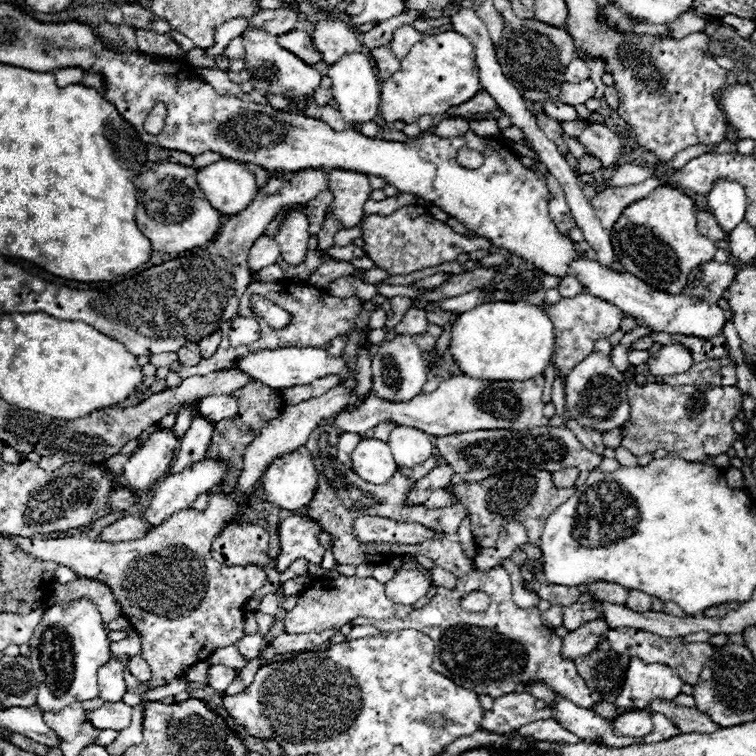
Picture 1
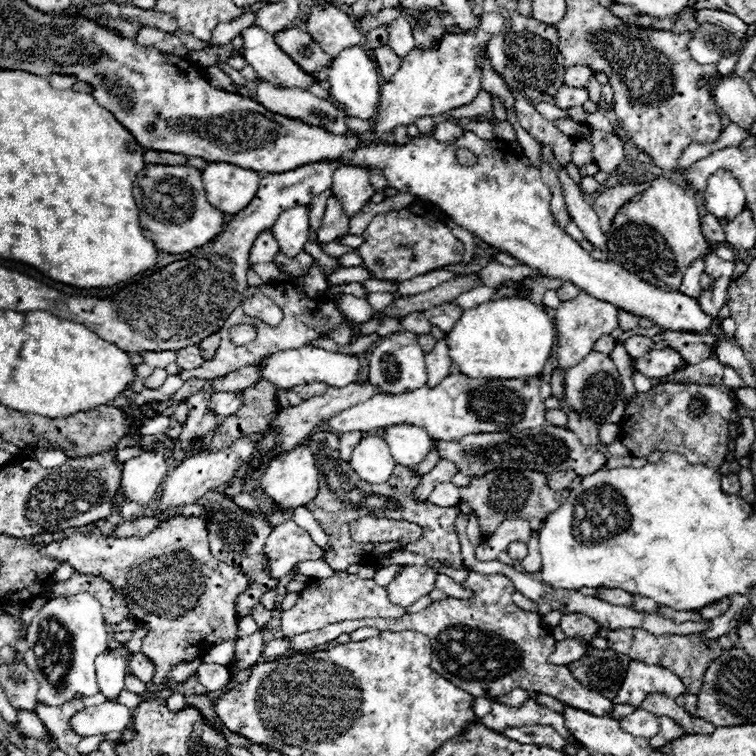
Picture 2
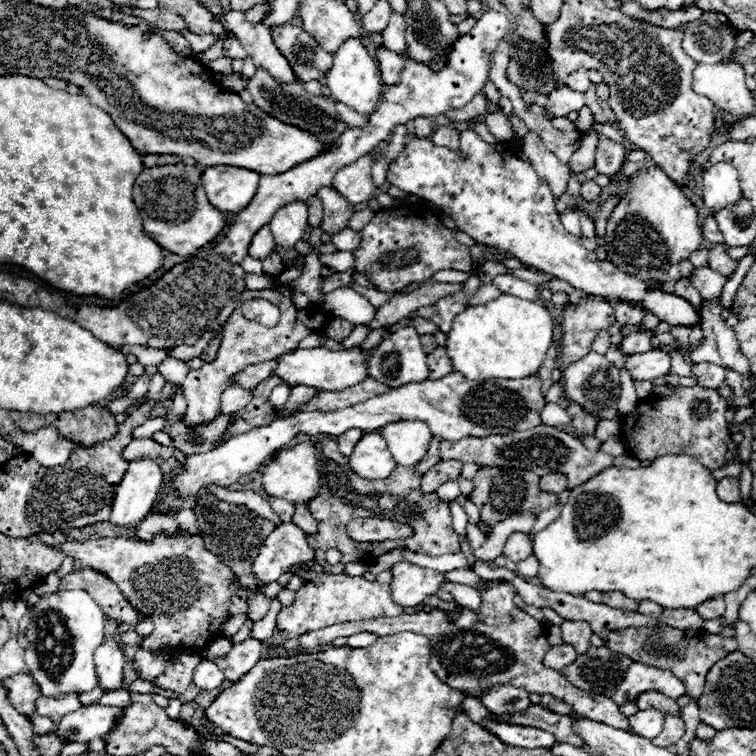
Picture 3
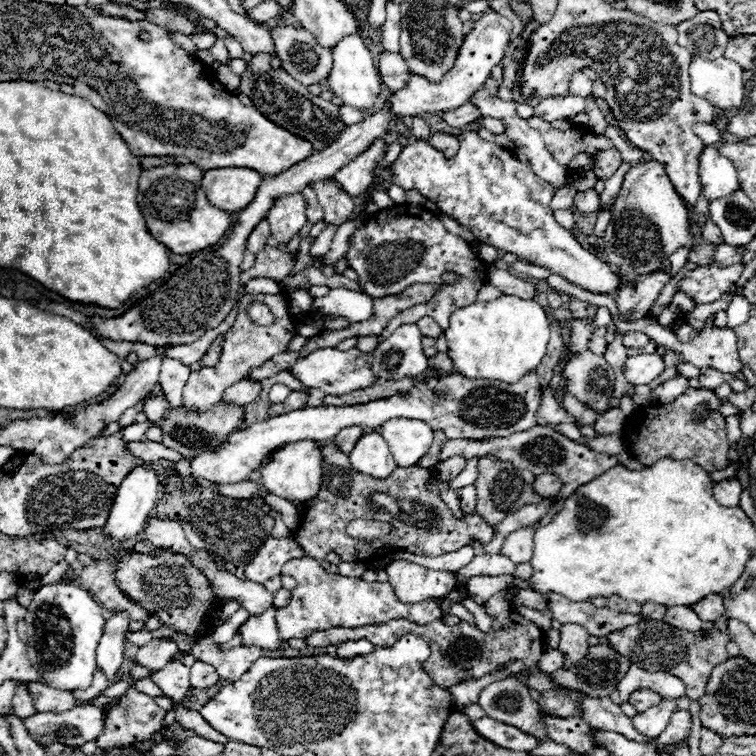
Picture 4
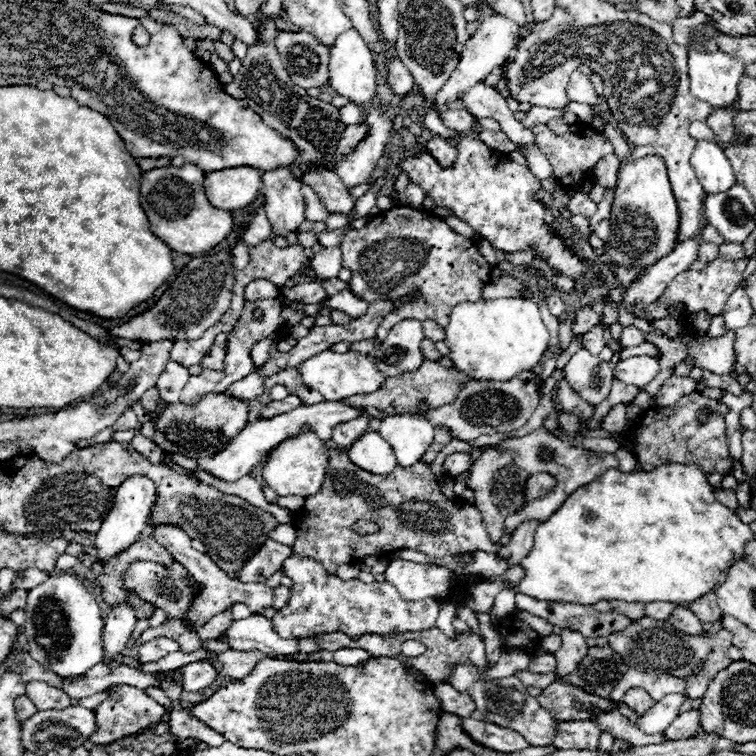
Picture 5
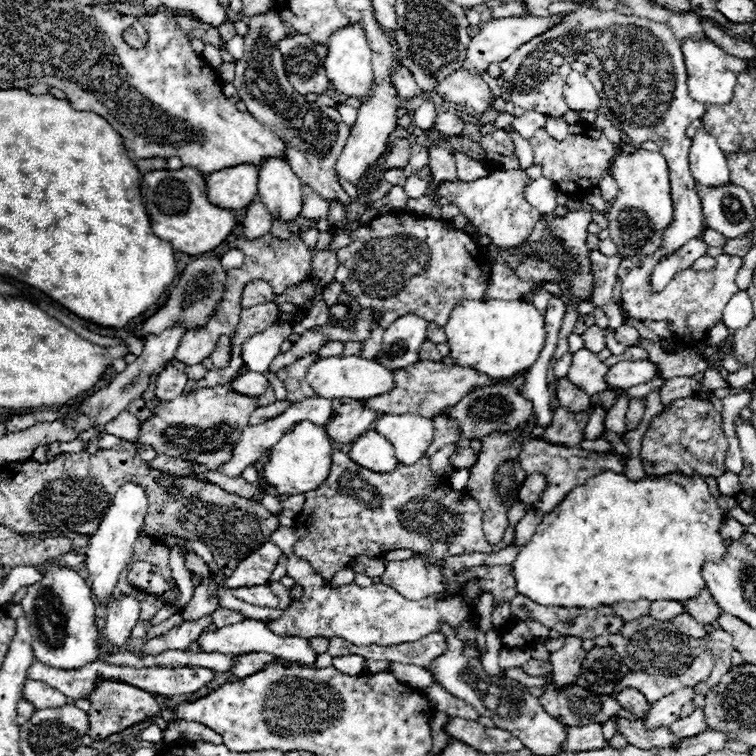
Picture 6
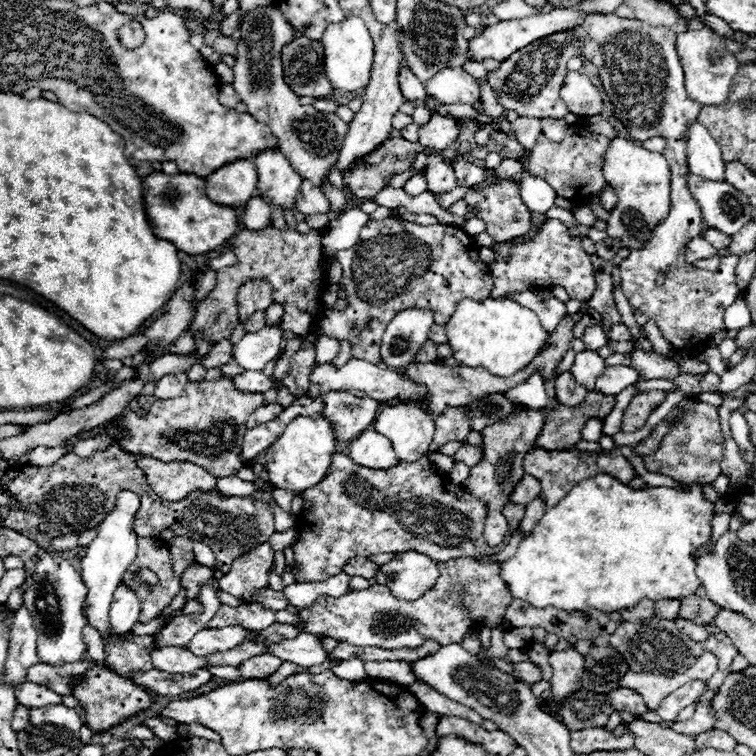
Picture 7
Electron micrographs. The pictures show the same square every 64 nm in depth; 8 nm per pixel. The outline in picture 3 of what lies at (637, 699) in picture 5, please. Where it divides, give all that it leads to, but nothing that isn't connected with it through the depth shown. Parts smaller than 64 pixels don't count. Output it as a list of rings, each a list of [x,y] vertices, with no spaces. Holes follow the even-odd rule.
[[[646,692],[646,694],[640,694],[638,700],[636,700],[636,706],[640,710],[650,710],[650,708],[656,708],[660,710],[662,714],[666,716],[680,716],[680,706],[676,704],[676,700],[660,694],[660,692]]]

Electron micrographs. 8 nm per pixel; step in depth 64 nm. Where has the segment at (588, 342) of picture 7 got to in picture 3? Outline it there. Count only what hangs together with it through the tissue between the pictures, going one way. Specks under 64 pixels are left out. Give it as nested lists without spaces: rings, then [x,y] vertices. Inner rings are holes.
[[[608,332],[598,334],[598,338],[592,342],[592,350],[594,352],[600,352],[600,354],[606,354],[610,346],[612,346],[612,342],[610,342],[610,334]]]

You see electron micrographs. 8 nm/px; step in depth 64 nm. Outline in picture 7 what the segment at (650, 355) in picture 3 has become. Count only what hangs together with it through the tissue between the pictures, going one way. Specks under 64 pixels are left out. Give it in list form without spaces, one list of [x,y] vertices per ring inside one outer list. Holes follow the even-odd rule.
[[[608,366],[602,372],[602,378],[598,378],[596,390],[602,394],[618,394],[624,388],[636,384],[640,380],[640,372],[632,366]]]

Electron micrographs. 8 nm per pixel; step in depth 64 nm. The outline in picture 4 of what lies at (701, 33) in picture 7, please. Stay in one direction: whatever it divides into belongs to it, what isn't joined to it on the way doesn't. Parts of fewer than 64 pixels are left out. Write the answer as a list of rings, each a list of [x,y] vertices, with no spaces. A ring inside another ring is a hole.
[[[698,56],[692,58],[690,64],[692,92],[700,98],[706,98],[712,106],[722,110],[740,112],[746,106],[746,82],[744,70],[728,58],[718,58],[714,62],[706,62]]]

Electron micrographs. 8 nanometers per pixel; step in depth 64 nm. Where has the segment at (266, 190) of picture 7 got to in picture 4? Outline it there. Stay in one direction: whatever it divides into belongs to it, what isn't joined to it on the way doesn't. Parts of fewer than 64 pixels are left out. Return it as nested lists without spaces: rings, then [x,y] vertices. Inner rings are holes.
[[[288,194],[286,198],[278,198],[274,210],[268,214],[268,224],[272,230],[272,238],[278,244],[288,244],[294,236],[300,234],[306,220],[306,202],[300,194]]]

